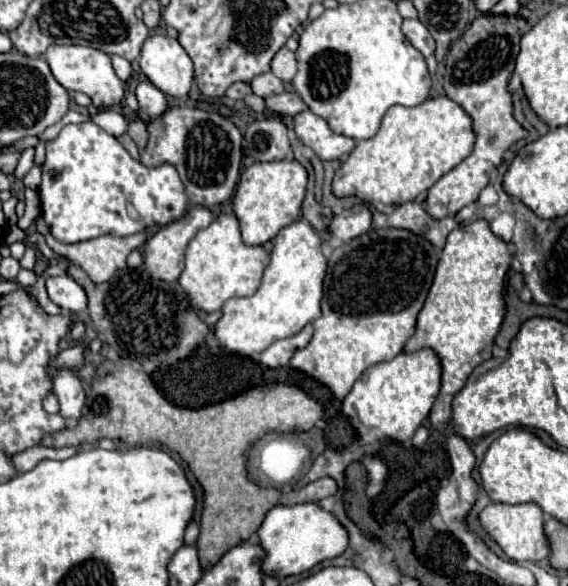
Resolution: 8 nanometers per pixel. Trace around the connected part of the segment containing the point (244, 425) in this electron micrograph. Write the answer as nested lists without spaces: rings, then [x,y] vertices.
[[[106,360],[96,370],[90,394],[86,398],[82,418],[74,428],[66,426],[46,438],[46,446],[80,446],[100,438],[118,438],[130,446],[160,442],[176,450],[192,468],[196,480],[204,488],[204,512],[200,520],[200,562],[210,570],[230,548],[252,538],[270,508],[280,502],[282,492],[276,488],[260,488],[248,480],[246,460],[256,440],[268,432],[298,432],[312,430],[316,420],[324,416],[318,400],[308,396],[298,386],[266,384],[226,402],[190,410],[170,404],[154,386],[150,374],[144,370],[116,368]]]

